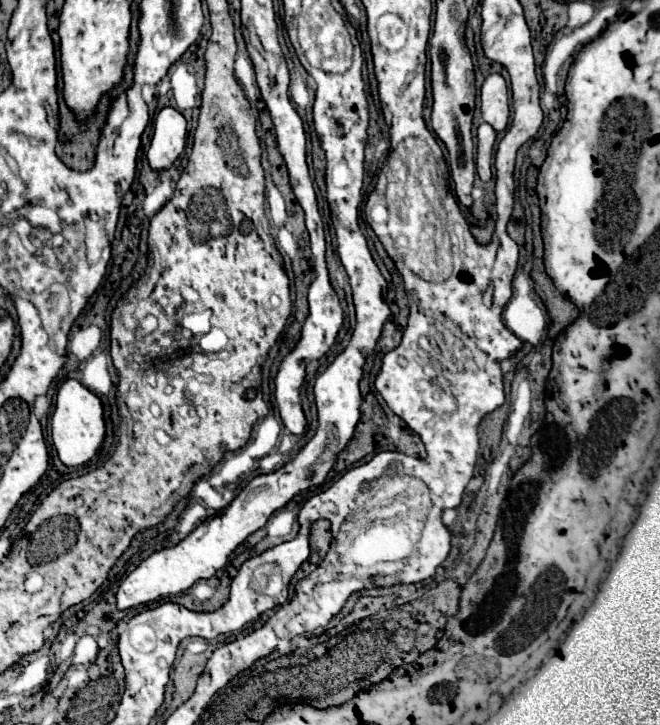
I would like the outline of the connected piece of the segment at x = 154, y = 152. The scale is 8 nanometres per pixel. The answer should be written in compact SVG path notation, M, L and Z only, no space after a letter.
M162 108L154 120L154 136L148 150L148 162L154 170L168 168L184 150L186 120L174 108Z

